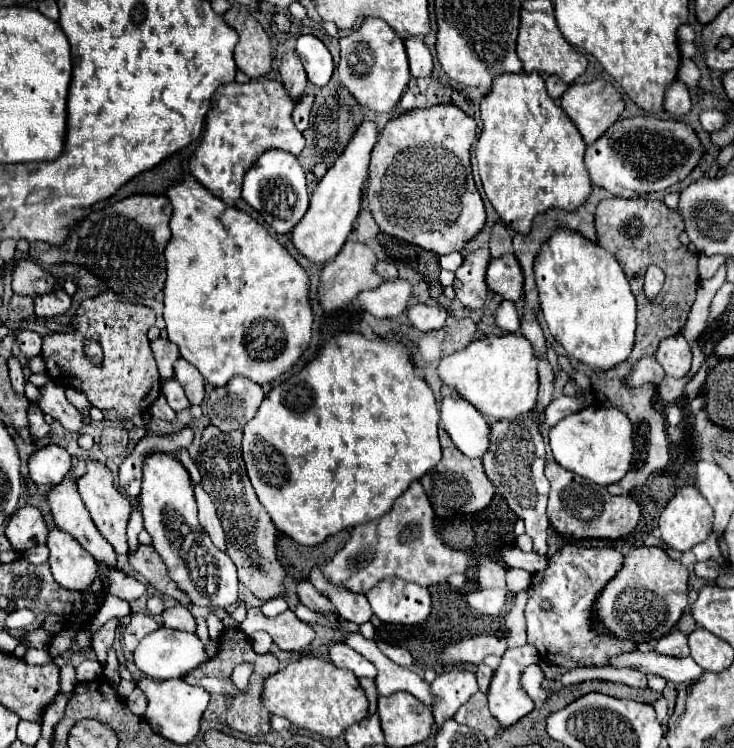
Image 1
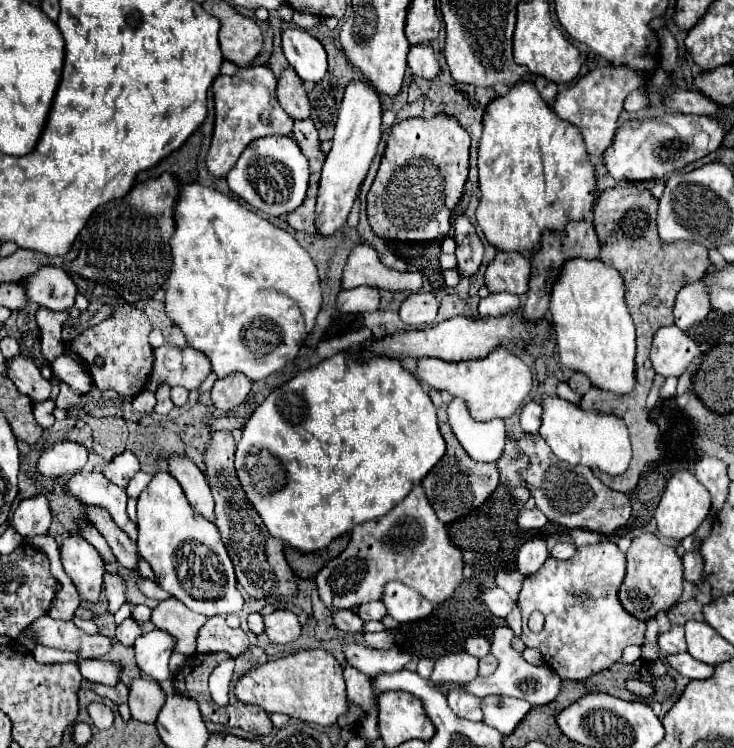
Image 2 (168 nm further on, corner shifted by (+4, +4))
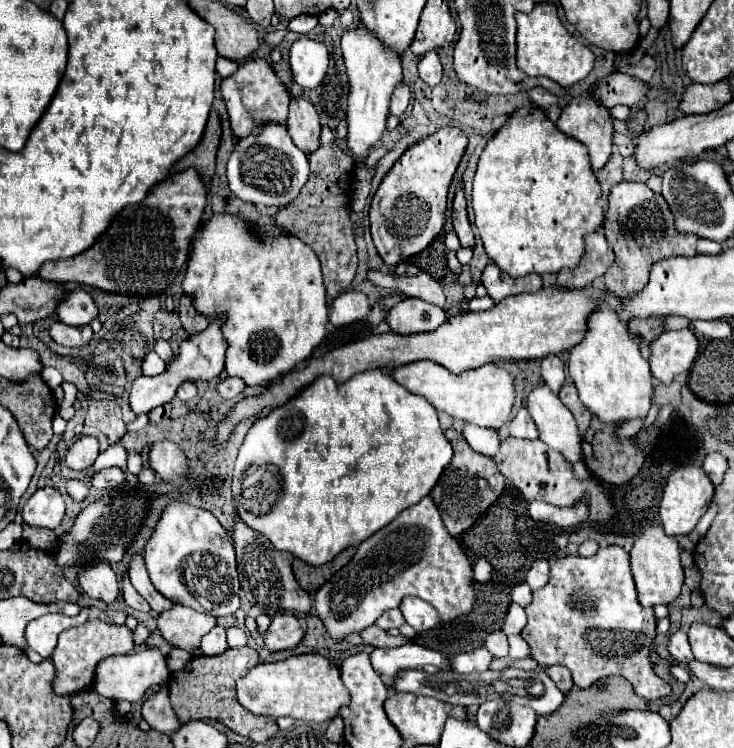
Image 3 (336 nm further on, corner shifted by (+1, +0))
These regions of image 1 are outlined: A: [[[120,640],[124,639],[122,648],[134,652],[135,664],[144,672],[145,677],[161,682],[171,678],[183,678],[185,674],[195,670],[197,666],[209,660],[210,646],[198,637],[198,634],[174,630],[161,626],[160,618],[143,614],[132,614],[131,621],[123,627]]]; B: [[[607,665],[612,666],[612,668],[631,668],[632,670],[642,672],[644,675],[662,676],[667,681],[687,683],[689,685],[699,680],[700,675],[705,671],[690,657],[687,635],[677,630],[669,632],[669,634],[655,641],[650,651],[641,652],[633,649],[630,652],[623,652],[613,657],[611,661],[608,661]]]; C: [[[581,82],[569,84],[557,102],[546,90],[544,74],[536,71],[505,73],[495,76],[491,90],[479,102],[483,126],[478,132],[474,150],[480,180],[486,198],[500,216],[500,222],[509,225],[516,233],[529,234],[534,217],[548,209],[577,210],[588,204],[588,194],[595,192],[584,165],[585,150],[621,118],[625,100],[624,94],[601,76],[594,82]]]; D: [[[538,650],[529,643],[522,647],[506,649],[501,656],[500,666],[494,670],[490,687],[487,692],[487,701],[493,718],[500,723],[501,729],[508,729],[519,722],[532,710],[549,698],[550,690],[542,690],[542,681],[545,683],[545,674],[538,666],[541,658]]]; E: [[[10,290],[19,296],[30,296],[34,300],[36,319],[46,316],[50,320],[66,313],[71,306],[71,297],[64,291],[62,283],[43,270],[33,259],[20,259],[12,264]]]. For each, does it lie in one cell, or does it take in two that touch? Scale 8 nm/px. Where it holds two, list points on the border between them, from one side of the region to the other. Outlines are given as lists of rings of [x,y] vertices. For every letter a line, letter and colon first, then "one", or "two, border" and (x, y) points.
A: two, border (161, 626), (148, 633), (137, 644), (134, 652)
B: two, border (652, 648), (668, 656), (688, 655)
C: two, border (558, 102), (561, 109), (587, 144)
D: two, border (537, 665), (535, 663), (529, 664), (520, 673), (520, 687), (536, 705)
E: two, border (58, 281), (49, 292), (40, 294), (33, 299)

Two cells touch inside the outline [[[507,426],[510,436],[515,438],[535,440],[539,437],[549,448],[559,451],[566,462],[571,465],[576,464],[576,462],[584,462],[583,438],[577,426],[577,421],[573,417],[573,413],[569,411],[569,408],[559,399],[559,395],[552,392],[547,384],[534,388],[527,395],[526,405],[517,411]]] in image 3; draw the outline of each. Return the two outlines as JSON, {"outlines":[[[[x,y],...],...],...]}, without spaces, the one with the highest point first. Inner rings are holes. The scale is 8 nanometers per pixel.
{"outlines":[[[[547,384],[534,388],[526,397],[526,410],[531,413],[531,419],[536,424],[538,437],[545,442],[552,450],[559,451],[566,462],[576,464],[576,462],[584,462],[584,454],[582,449],[581,431],[577,426],[577,421],[573,417],[573,413],[563,404],[559,395],[549,389]]],[[[525,406],[517,411],[507,426],[510,436],[515,438],[535,440],[538,437],[536,424],[531,419],[531,413],[526,410]]]]}

